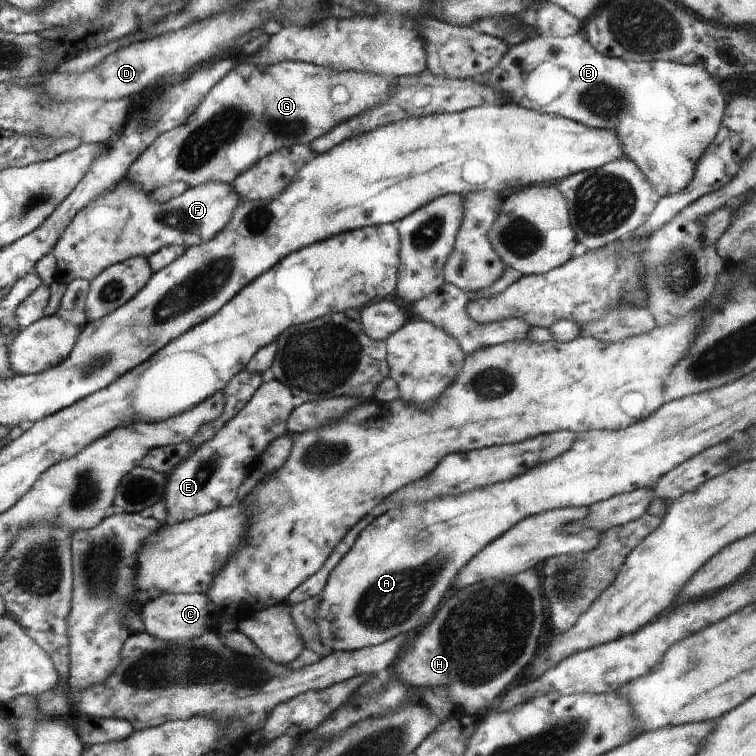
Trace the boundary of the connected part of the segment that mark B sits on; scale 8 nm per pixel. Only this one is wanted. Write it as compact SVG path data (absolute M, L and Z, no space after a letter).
M583 32L567 37L534 36L510 46L503 59L478 81L500 89L508 102L560 115L587 127L615 130L624 156L638 166L661 197L679 193L690 184L700 157L720 130L727 102L718 88L720 80L711 77L702 64L625 61L606 56L586 40Z

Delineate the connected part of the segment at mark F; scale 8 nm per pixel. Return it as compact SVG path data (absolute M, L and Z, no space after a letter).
M122 180L110 192L90 201L65 226L51 250L57 262L56 280L66 284L74 279L91 281L109 266L126 259L148 258L165 246L188 248L208 242L230 222L240 205L241 198L231 184L210 181L159 203L151 193Z

